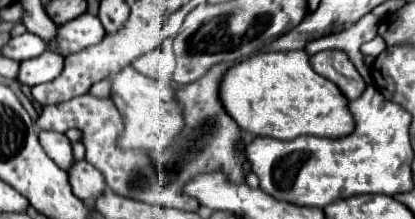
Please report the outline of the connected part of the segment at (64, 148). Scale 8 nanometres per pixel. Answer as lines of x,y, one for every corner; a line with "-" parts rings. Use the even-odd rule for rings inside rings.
39,131
39,143
45,149
45,153
63,169
73,163
73,153
71,153
71,143
63,133
57,131

